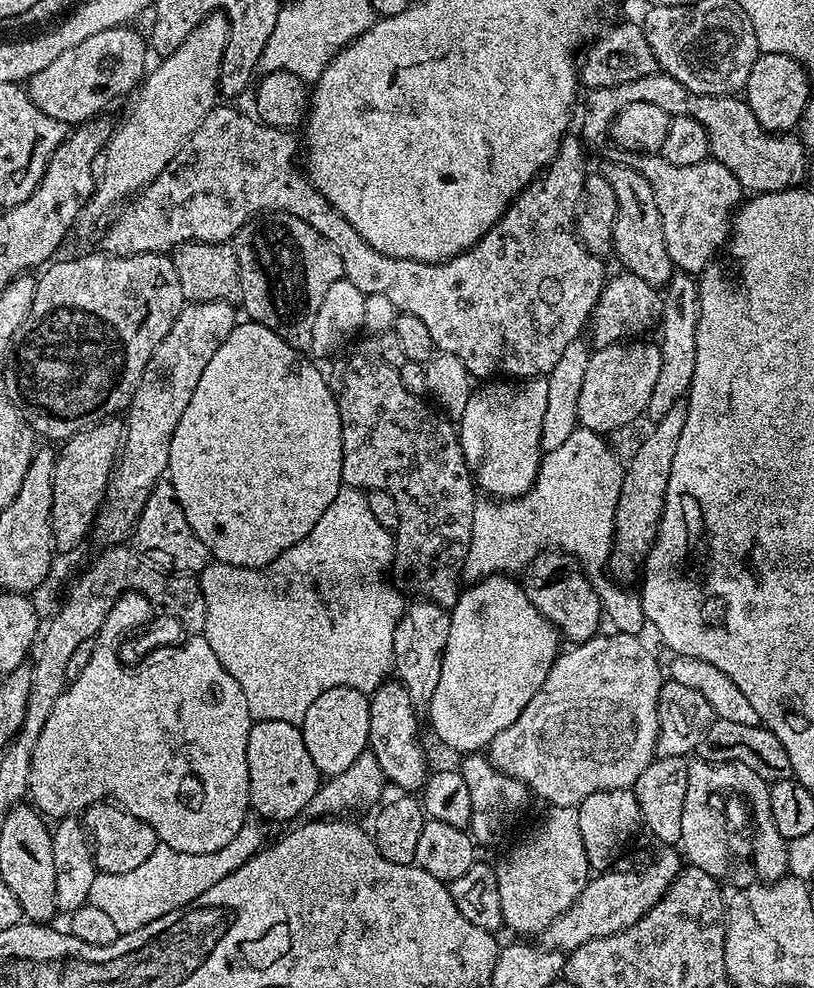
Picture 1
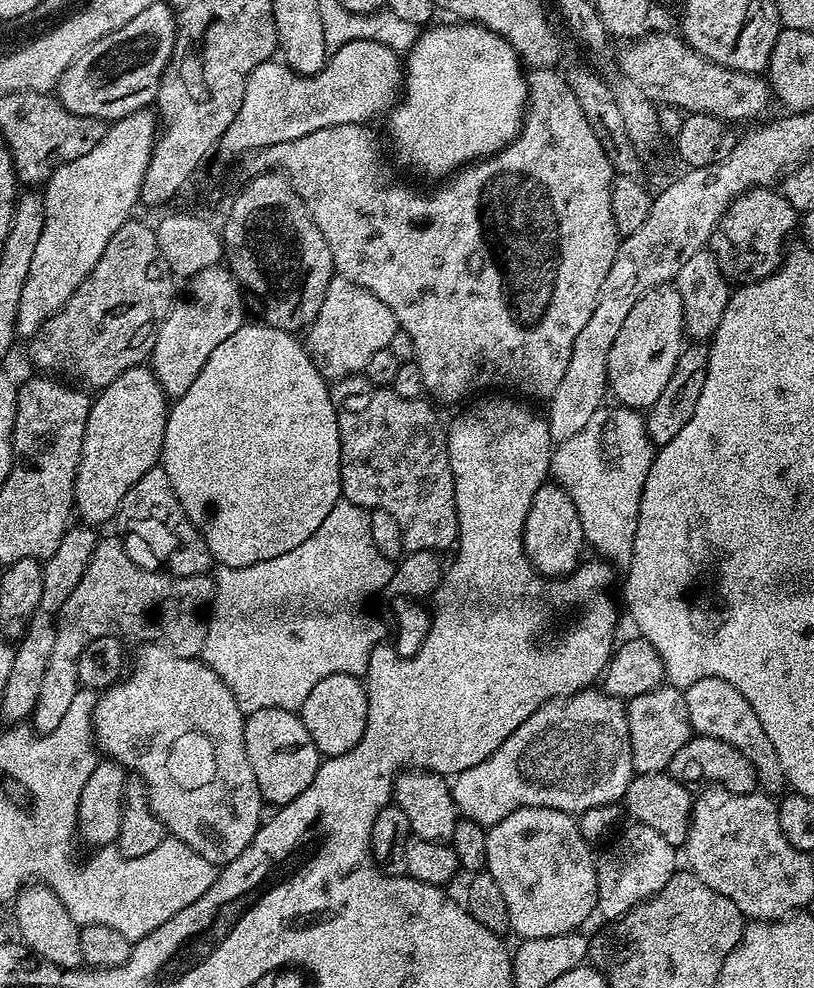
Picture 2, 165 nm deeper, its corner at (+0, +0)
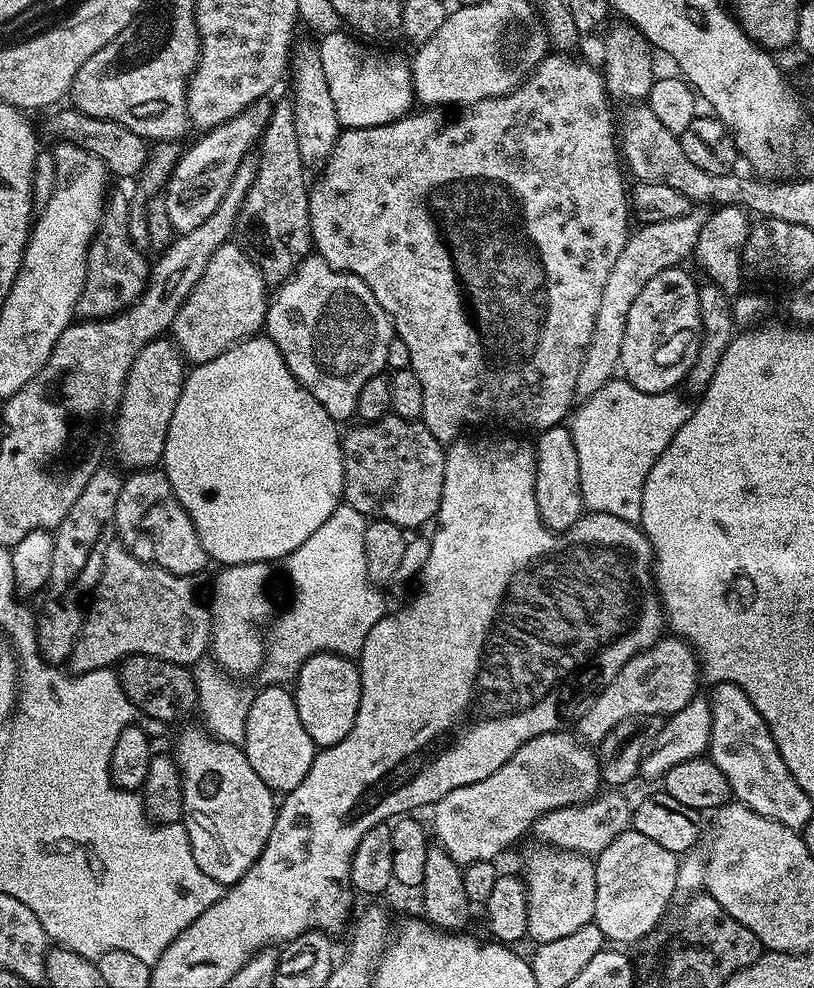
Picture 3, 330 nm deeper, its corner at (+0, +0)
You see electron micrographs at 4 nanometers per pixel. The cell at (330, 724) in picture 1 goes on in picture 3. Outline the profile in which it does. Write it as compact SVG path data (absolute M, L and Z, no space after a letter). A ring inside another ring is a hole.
M319 652L306 658L294 681L294 695L298 718L302 718L302 726L306 726L306 734L310 734L317 749L334 746L350 734L350 726L354 726L354 718L358 714L361 694L360 670L349 657Z

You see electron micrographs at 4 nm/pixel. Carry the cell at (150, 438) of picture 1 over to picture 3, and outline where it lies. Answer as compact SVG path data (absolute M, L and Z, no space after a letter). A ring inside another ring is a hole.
M239 243L218 246L210 262L206 262L202 278L198 278L194 290L190 290L186 302L182 302L170 329L171 339L189 365L210 362L264 328L269 299L269 284Z

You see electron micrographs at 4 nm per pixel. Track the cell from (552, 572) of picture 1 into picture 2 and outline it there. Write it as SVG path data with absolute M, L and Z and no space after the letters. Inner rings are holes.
M545 482L536 492L534 502L526 514L524 523L524 552L528 561L541 576L563 578L569 576L581 563L580 551L585 551L586 541L582 522L574 502L555 482Z

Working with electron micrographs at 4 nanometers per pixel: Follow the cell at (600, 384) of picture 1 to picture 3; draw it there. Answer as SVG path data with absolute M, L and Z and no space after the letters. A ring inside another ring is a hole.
M677 266L654 274L630 306L619 371L623 379L643 392L670 392L683 385L694 358L698 358L700 335L704 332L698 310L698 280L686 269Z

